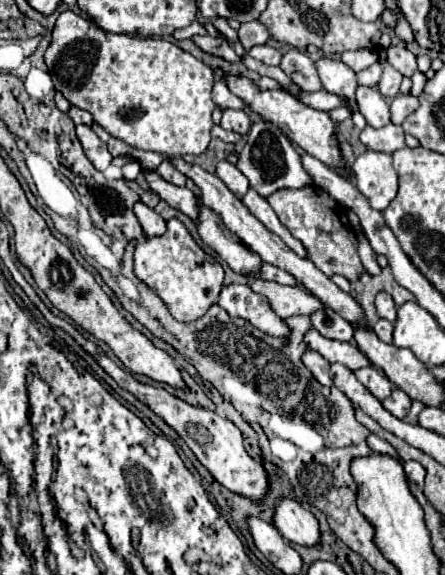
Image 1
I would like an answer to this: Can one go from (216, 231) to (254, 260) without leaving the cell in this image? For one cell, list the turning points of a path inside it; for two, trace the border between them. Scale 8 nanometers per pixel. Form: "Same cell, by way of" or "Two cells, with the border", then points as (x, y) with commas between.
Same cell, by way of (252, 260)

